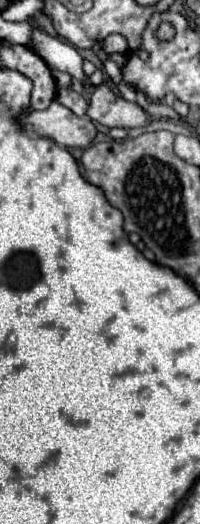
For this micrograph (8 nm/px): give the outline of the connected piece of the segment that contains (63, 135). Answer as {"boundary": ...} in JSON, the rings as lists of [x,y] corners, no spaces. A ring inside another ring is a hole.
{"boundary":[[[53,101],[45,111],[21,113],[17,121],[21,127],[31,127],[41,137],[53,139],[59,147],[87,149],[97,133],[89,117],[75,117],[57,101]]]}

